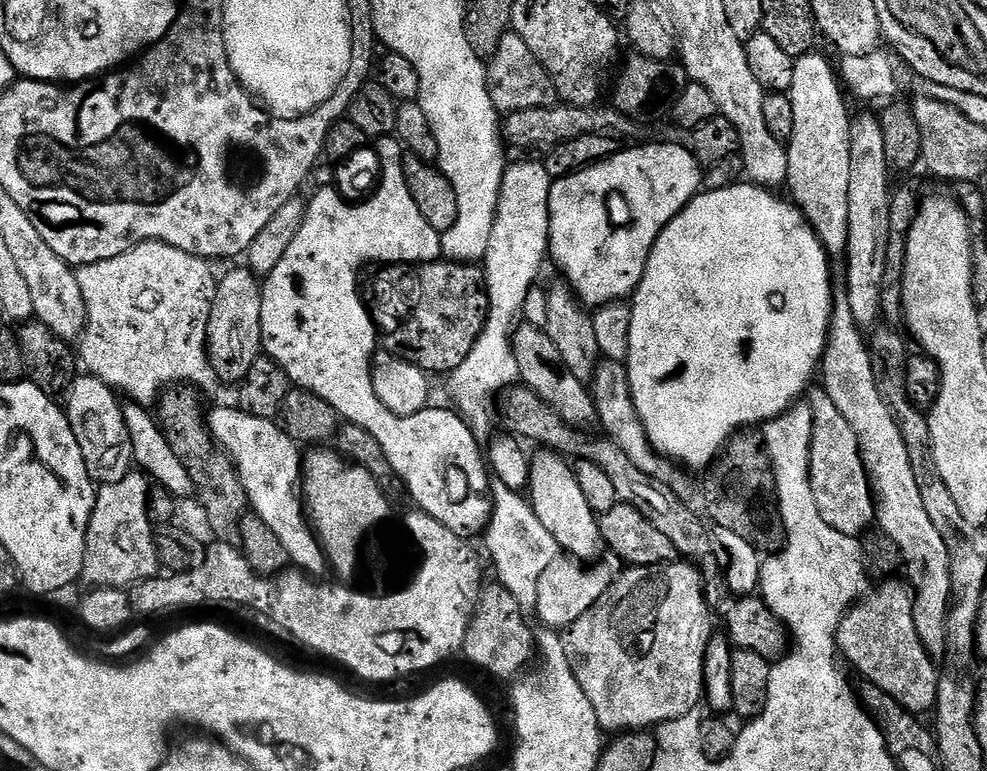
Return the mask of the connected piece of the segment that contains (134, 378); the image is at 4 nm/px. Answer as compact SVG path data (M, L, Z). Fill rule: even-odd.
M146 240L142 244L133 244L130 250L118 254L118 258L106 258L97 264L85 264L75 269L76 285L80 288L80 296L84 299L84 314L86 323L84 331L80 333L78 341L78 360L84 364L91 375L98 377L102 382L106 382L117 393L123 394L133 404L143 404L152 406L157 403L158 397L165 388L169 386L191 386L199 390L205 397L216 396L222 389L222 382L218 374L208 361L208 319L212 309L212 299L216 296L217 277L212 277L213 265L209 261L203 260L200 256L186 254L186 250L178 250L174 246L164 244L160 240Z

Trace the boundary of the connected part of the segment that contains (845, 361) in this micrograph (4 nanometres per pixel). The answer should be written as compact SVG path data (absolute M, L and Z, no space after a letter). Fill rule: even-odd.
M844 294L837 295L832 306L832 320L828 324L828 344L824 347L822 376L823 372L822 391L828 395L830 402L834 402L834 406L838 406L842 418L850 422L850 427L854 429L854 434L858 438L860 457L868 472L868 482L872 485L872 495L876 505L875 523L879 531L894 538L894 542L900 547L902 568L903 571L908 571L906 580L912 593L914 630L929 653L943 653L948 607L952 605L950 554L946 550L946 542L942 542L942 534L938 534L934 522L930 522L926 514L926 505L922 503L922 494L918 491L918 481L914 479L914 470L910 467L910 454L906 454L906 442L902 442L902 430L898 430L898 422L892 417L892 412L886 406L886 402L882 402L882 394L878 394L872 355L866 343L865 333L854 320L850 302Z

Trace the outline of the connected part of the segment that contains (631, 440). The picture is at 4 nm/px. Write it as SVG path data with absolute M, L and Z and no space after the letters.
M601 359L597 364L595 374L590 381L590 391L596 403L596 414L601 431L611 436L612 440L618 442L620 446L630 455L630 460L638 470L650 474L660 483L667 484L675 494L681 498L689 497L690 482L684 476L681 469L677 468L670 460L653 451L652 445L645 434L644 424L637 416L636 407L633 404L632 394L628 388L627 365L619 360Z

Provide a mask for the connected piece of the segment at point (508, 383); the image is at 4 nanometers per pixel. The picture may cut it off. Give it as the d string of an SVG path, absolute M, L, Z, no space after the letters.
M520 158L515 162L517 164L509 163L505 167L494 230L490 230L490 246L482 261L484 284L488 288L486 326L482 334L478 334L474 350L466 354L466 362L462 362L462 366L447 377L452 396L456 399L455 407L481 442L493 435L491 408L495 396L499 397L520 380L518 362L512 349L512 335L521 323L526 294L537 287L540 267L544 260L546 264L549 259L550 190L554 178L539 159Z

